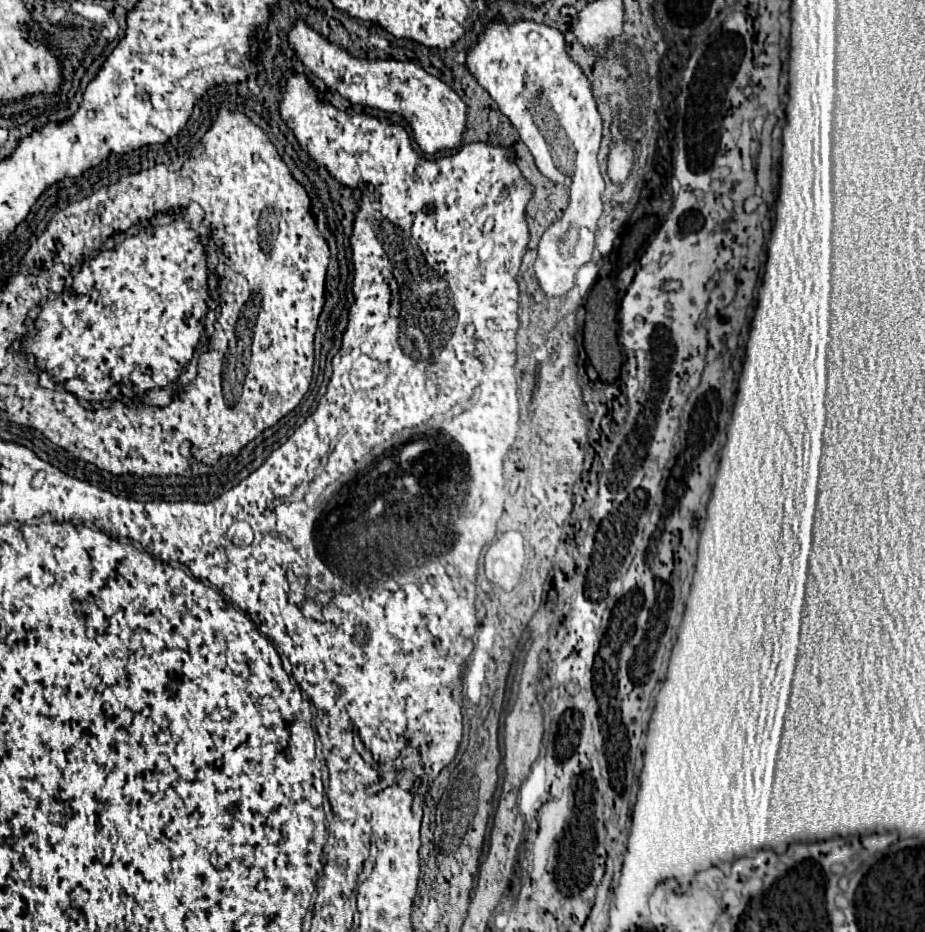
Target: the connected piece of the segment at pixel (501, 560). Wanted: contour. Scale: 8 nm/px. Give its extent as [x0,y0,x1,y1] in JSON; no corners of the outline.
[485,532,523,592]

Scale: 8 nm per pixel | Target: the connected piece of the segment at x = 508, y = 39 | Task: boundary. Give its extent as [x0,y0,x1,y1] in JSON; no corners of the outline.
[465,20,605,298]

